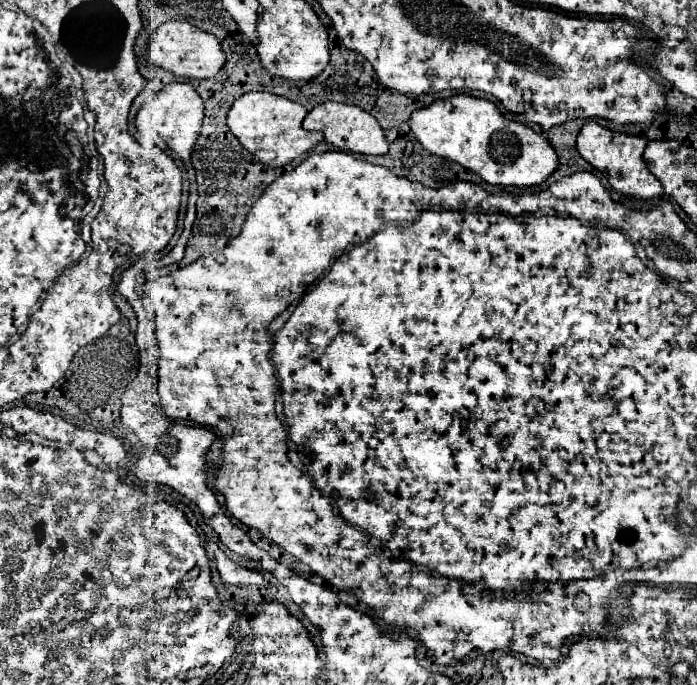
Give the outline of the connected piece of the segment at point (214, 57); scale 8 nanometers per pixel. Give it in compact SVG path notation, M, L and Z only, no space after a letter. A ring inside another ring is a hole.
M164 22L152 36L150 60L160 68L184 78L212 78L226 64L226 54L214 34L208 34L188 22Z

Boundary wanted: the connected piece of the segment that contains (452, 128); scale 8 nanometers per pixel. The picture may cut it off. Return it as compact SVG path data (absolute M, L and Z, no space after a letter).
M458 94L446 100L438 100L428 108L414 110L410 116L410 128L416 136L416 140L432 154L442 156L446 160L458 162L464 168L476 172L482 180L494 186L538 186L542 184L556 168L558 168L558 156L550 142L536 134L532 128L508 120L490 100L482 98L472 98L466 94Z

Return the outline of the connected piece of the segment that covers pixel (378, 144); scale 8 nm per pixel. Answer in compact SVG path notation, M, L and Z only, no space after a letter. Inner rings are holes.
M324 102L318 104L308 112L304 118L302 126L306 130L318 130L324 134L324 140L344 152L354 152L354 154L370 154L370 156L382 156L388 152L388 142L384 136L382 126L374 116L370 116L366 110L350 104L338 104L338 102Z

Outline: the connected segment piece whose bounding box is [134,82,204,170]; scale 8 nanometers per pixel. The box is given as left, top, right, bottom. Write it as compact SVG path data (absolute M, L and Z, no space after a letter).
M172 82L172 84L166 84L160 92L156 92L156 96L148 104L142 106L142 110L136 114L134 124L140 134L148 130L156 132L166 142L166 146L182 158L182 162L190 170L192 168L190 154L200 134L202 118L204 118L204 104L202 104L200 94L194 90L194 86L188 82Z

